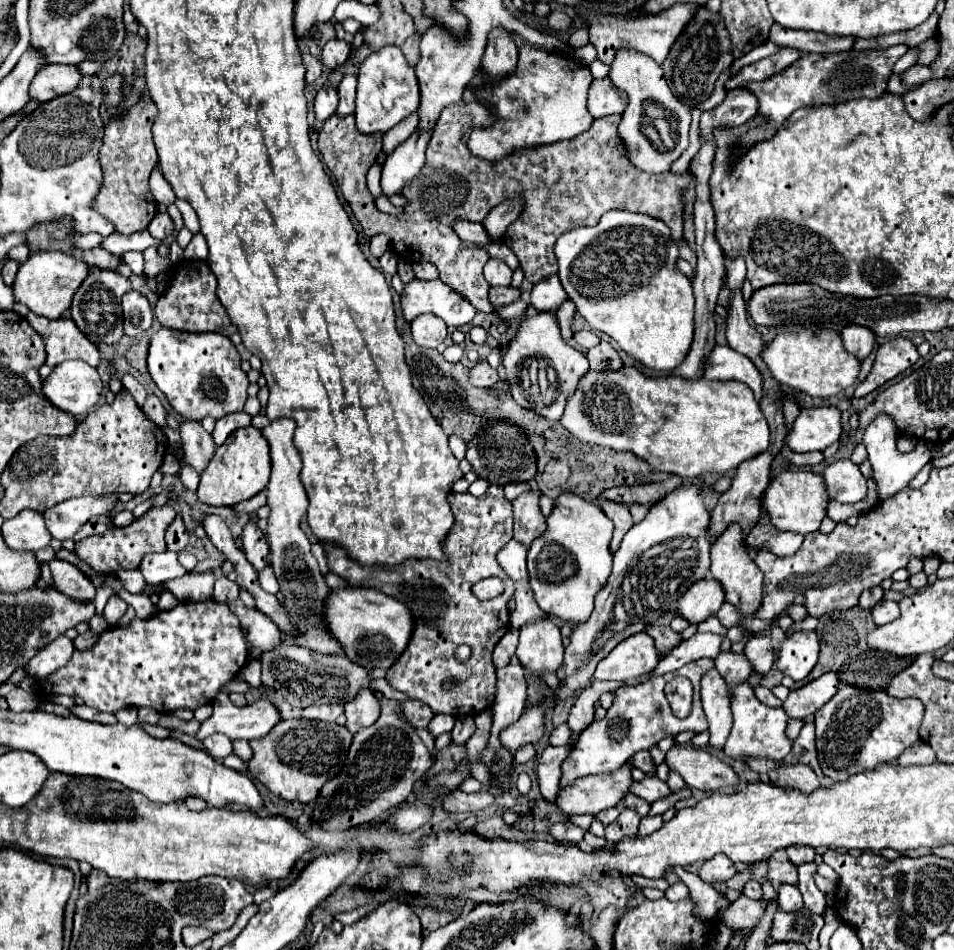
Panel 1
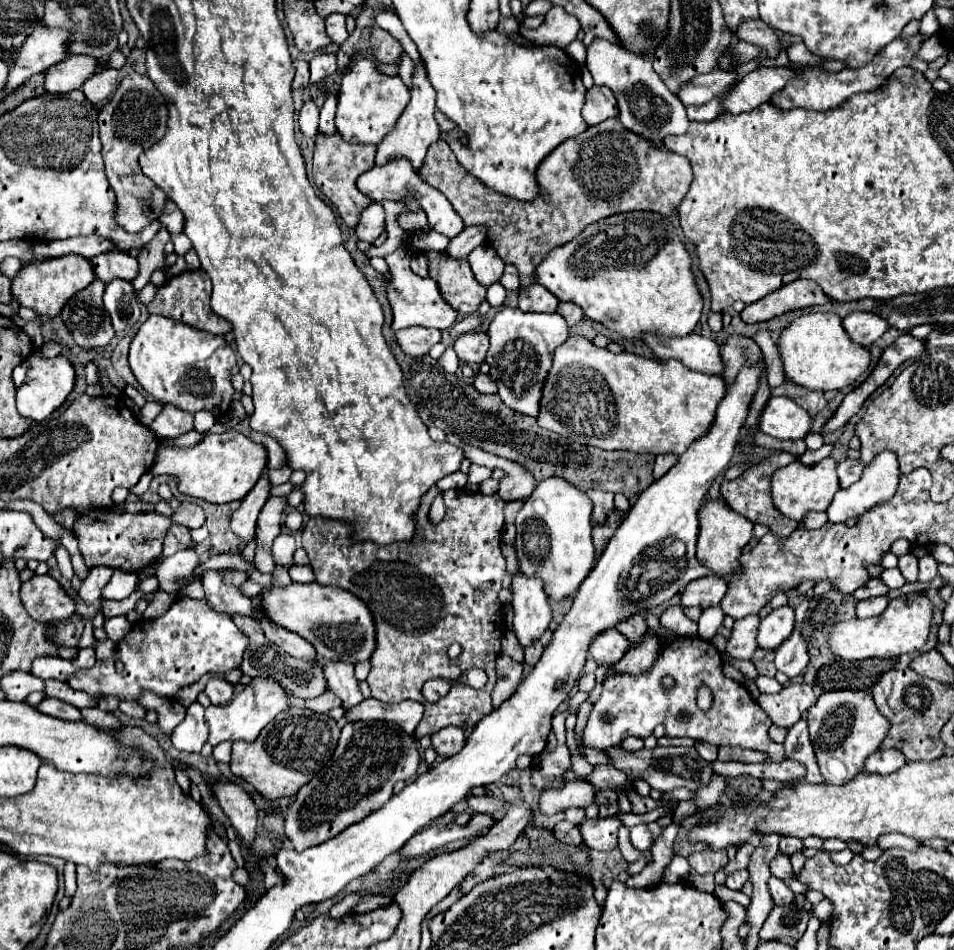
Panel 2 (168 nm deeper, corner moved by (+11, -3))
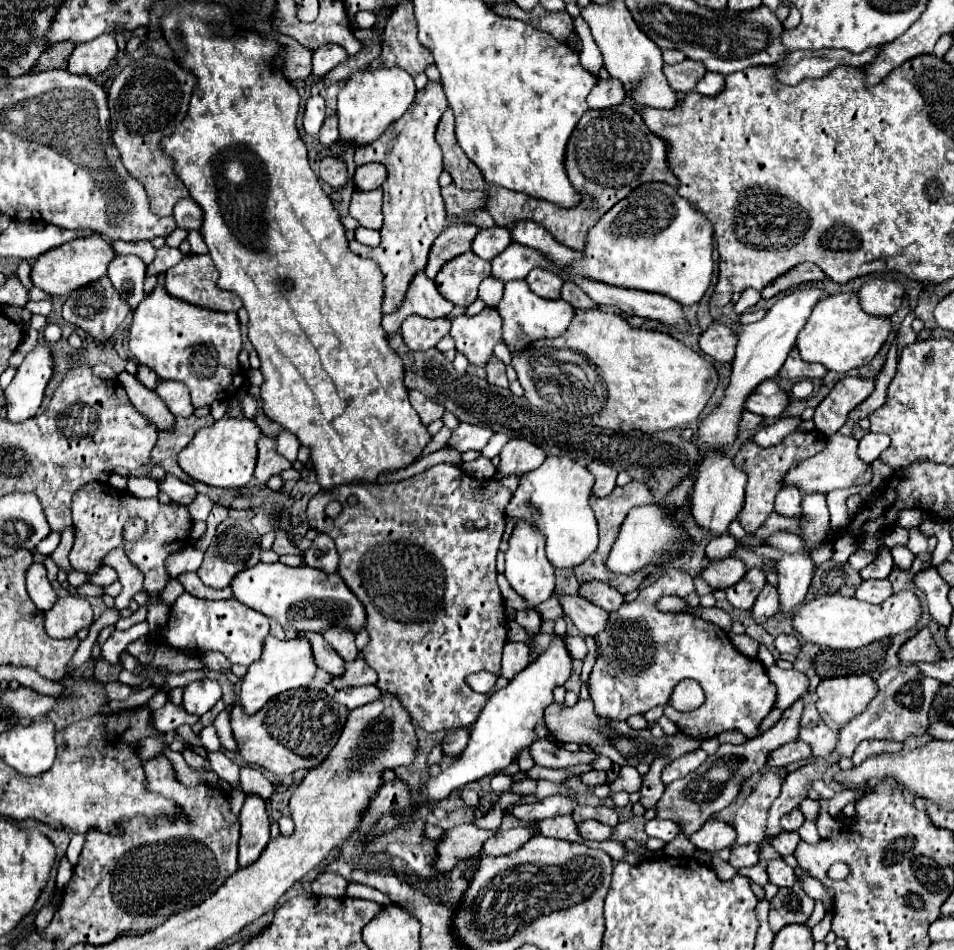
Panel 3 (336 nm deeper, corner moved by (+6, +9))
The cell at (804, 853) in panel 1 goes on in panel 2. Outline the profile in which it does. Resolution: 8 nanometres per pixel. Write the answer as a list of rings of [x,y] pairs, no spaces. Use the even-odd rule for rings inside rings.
[[[787,836],[787,838],[781,838],[779,850],[781,850],[781,854],[793,856],[793,854],[797,854],[797,852],[803,850],[803,842],[801,842],[801,840],[795,840],[795,838],[791,838],[791,836]]]

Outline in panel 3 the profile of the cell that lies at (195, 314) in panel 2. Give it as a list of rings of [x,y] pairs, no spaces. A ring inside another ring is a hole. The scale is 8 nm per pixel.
[[[188,254],[184,256],[184,260],[176,266],[172,266],[168,272],[166,272],[166,284],[164,288],[180,298],[180,300],[186,300],[190,304],[196,304],[196,306],[202,306],[202,308],[210,308],[210,310],[220,310],[220,312],[238,312],[242,308],[242,300],[232,294],[232,292],[226,292],[222,288],[218,288],[218,270],[212,262],[212,258],[208,254]]]

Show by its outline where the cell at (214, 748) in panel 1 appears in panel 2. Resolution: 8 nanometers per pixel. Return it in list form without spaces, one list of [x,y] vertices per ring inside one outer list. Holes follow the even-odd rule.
[[[193,702],[187,708],[185,720],[171,734],[171,742],[177,750],[195,752],[195,754],[201,752],[203,744],[209,738],[209,728],[207,728],[207,724],[203,724],[203,712],[205,710],[199,702]]]

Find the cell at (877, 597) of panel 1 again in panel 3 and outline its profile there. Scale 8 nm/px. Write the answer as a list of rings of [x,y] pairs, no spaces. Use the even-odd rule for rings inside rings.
[[[880,546],[878,550],[878,556],[872,564],[868,564],[866,568],[860,570],[860,576],[864,580],[870,580],[870,578],[888,578],[888,574],[892,572],[892,554],[890,554],[890,548],[888,546]]]

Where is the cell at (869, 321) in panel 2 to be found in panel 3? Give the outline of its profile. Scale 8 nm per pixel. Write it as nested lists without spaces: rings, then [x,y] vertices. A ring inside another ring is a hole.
[[[872,278],[860,288],[858,296],[864,312],[874,316],[892,316],[902,304],[904,286],[894,278]]]

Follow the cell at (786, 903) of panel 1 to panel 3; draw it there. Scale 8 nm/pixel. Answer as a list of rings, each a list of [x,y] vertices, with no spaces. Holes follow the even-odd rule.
[[[782,858],[768,862],[768,876],[770,876],[770,882],[776,886],[792,886],[796,880],[794,870]]]

